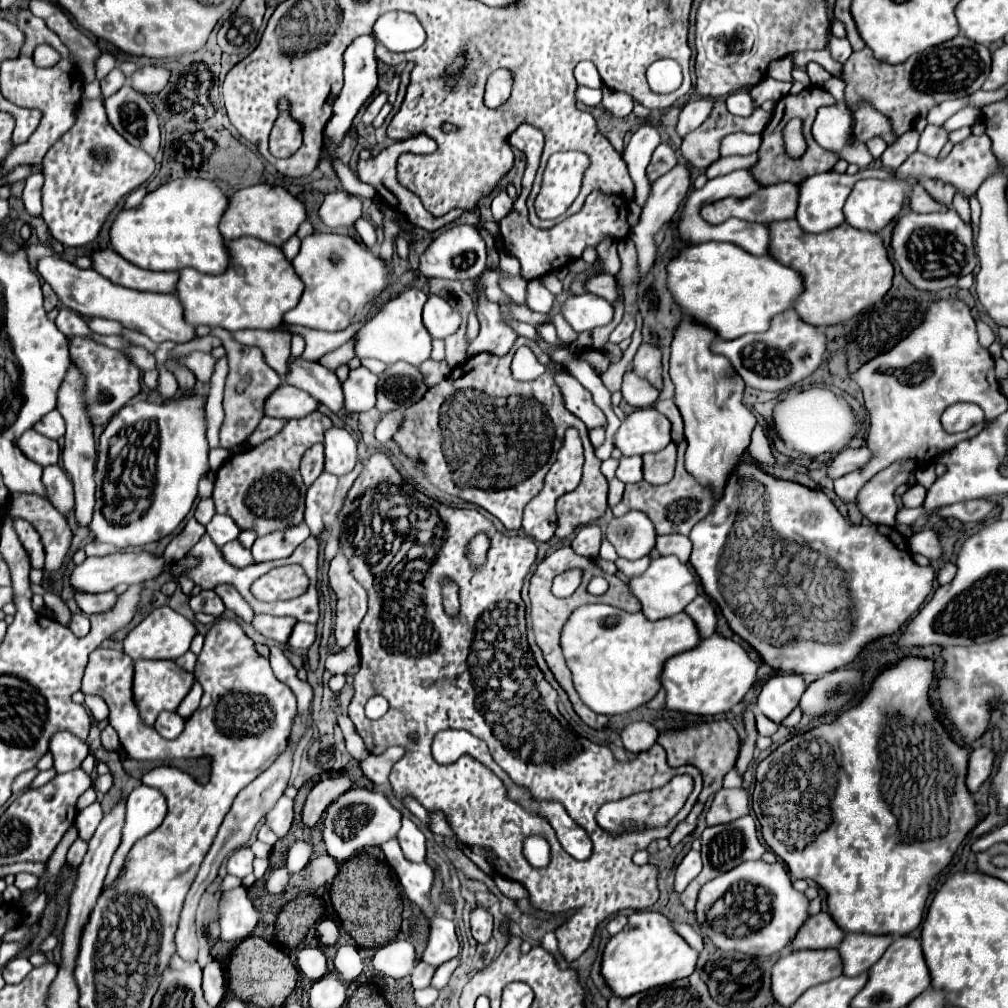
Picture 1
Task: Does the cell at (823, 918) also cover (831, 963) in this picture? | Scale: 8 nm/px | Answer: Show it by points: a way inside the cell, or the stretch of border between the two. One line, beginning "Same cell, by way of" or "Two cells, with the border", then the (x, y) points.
Two cells, with the border (785, 952), (793, 952), (805, 949), (819, 950), (824, 948), (836, 948)

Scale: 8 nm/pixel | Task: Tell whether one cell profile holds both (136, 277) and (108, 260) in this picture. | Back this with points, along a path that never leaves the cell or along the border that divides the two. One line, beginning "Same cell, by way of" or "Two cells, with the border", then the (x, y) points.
Same cell, by way of (123, 264)

